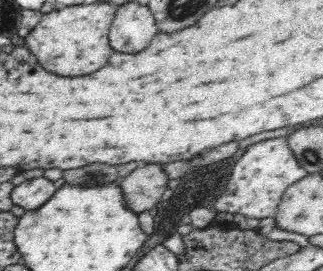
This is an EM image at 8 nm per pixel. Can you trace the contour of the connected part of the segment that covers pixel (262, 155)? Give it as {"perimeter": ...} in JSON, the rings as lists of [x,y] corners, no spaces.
{"perimeter":[[[285,136],[251,144],[233,166],[225,190],[217,196],[212,211],[239,213],[256,220],[274,217],[285,190],[307,174],[289,150]]]}

